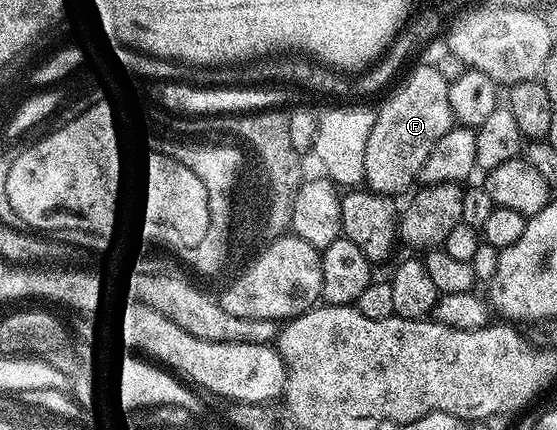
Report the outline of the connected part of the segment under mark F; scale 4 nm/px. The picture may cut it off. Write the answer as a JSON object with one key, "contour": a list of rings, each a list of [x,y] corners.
{"contour":[[[437,65],[418,66],[399,86],[398,84],[399,82],[386,94],[391,93],[383,100],[382,107],[377,107],[374,127],[368,136],[368,148],[364,154],[364,182],[375,194],[399,196],[398,194],[404,193],[414,181],[417,183],[424,168],[424,160],[428,160],[430,153],[438,146],[440,136],[444,136],[444,132],[456,125],[452,104],[448,102],[450,84],[444,80],[444,76],[440,76]]]}

